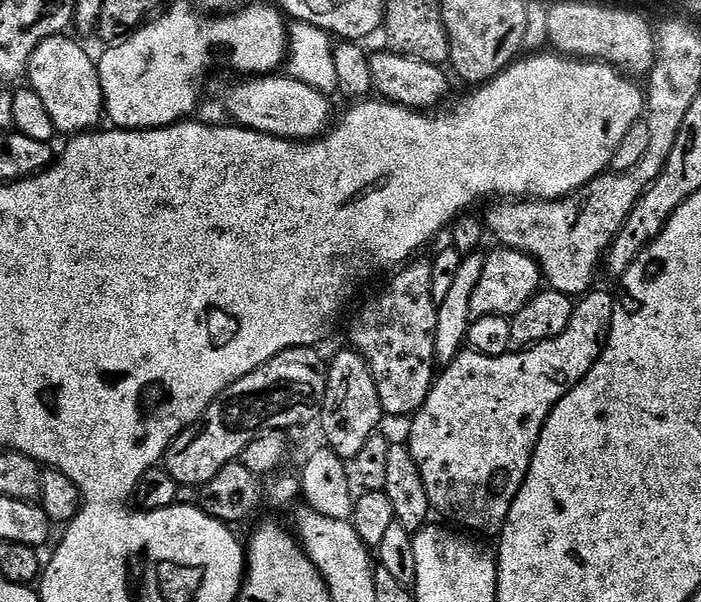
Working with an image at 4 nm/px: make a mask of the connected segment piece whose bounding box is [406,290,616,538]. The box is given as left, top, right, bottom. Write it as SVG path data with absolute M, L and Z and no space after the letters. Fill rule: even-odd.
M592 290L573 307L570 326L566 326L562 334L522 352L509 350L505 356L484 356L462 350L454 362L443 365L426 402L411 417L412 429L408 432L406 447L422 474L429 505L446 519L453 520L448 522L461 524L456 526L472 534L481 532L484 536L499 537L510 506L526 478L532 451L536 449L548 415L573 386L586 378L596 359L604 353L615 305L613 293Z

